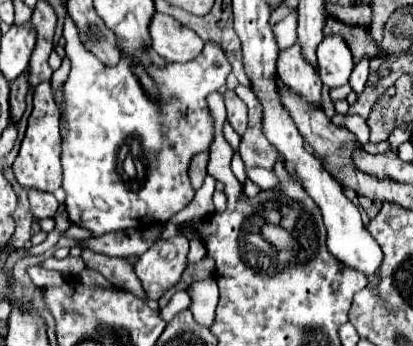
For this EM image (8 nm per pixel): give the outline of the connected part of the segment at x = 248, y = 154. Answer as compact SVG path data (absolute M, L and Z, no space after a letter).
M238 85L236 95L248 105L248 117L250 117L250 127L238 147L238 153L244 161L244 165L274 169L274 165L278 161L282 161L282 157L276 151L276 147L272 147L272 143L262 133L262 105L260 105L256 93L252 91L250 85Z

